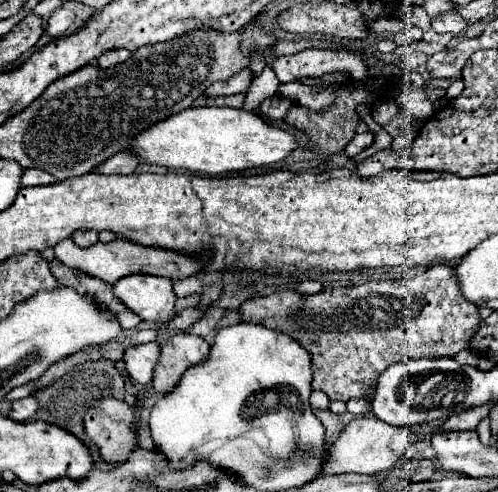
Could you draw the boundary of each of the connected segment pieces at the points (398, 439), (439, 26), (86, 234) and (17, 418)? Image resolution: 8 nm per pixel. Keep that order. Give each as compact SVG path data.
M360 416L354 418L340 434L336 444L330 448L328 462L324 466L324 476L330 474L346 474L346 472L356 472L356 474L380 474L392 468L402 454L406 452L408 446L412 446L418 440L416 432L406 426L390 426L378 420L376 416Z
M444 12L444 14L440 14L436 20L432 18L430 22L432 22L432 28L434 28L436 32L440 32L440 34L444 34L444 32L460 34L462 30L468 28L468 22L462 20L462 16L460 16L458 12Z
M80 230L80 232L74 232L72 240L74 240L74 244L80 244L80 248L88 248L88 246L98 242L98 232L94 232L94 230Z
M26 396L26 398L20 398L16 402L10 404L10 414L8 418L12 418L14 422L26 422L28 418L34 416L38 408L38 402L34 400L34 396Z

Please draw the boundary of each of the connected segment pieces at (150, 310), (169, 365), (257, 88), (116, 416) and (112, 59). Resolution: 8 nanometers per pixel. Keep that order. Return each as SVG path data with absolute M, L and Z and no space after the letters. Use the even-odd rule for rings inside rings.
M146 274L124 276L114 284L114 294L142 320L162 324L174 316L176 294L168 278Z
M176 334L168 338L164 344L160 344L160 358L154 368L152 386L160 394L168 394L174 390L182 374L202 362L202 358L208 356L210 344L196 334Z
M266 66L266 68L264 68L258 76L254 76L254 80L252 80L252 84L250 84L248 92L246 92L244 110L254 110L254 112L256 112L266 98L270 98L272 94L278 92L278 86L280 86L280 82L278 82L278 78L274 76L272 68Z
M110 398L98 402L90 412L86 412L86 418L82 418L88 438L100 450L100 456L112 466L126 462L130 450L138 446L138 438L130 426L132 412L132 406L124 400Z
M116 48L116 50L110 50L110 52L104 52L102 56L98 56L98 64L100 68L110 68L110 66L116 66L124 60L128 60L130 52L124 50L124 48Z

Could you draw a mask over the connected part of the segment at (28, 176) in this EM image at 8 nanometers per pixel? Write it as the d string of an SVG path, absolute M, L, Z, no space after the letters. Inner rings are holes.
M28 168L22 176L22 186L50 186L58 180L54 180L54 176L50 176L50 172L40 170L40 168Z

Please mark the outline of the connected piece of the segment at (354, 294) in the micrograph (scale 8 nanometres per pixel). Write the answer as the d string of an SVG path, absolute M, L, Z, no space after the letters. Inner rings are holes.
M436 264L412 280L380 280L350 288L326 288L318 294L292 294L292 290L284 288L264 298L242 302L238 312L242 322L262 324L298 340L312 356L312 388L326 392L330 400L342 402L362 398L366 388L376 382L390 364L416 358L454 356L460 350L466 350L480 324L478 306L462 298L454 268L444 264Z

